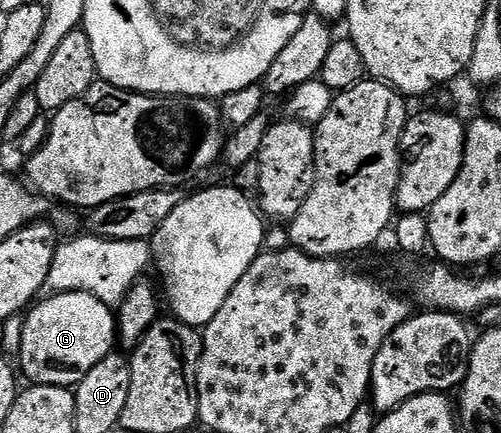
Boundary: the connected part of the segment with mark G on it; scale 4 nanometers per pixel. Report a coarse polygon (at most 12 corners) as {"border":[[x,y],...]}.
{"border":[[82,291],[34,302],[19,371],[72,388],[117,342],[110,304]]}

